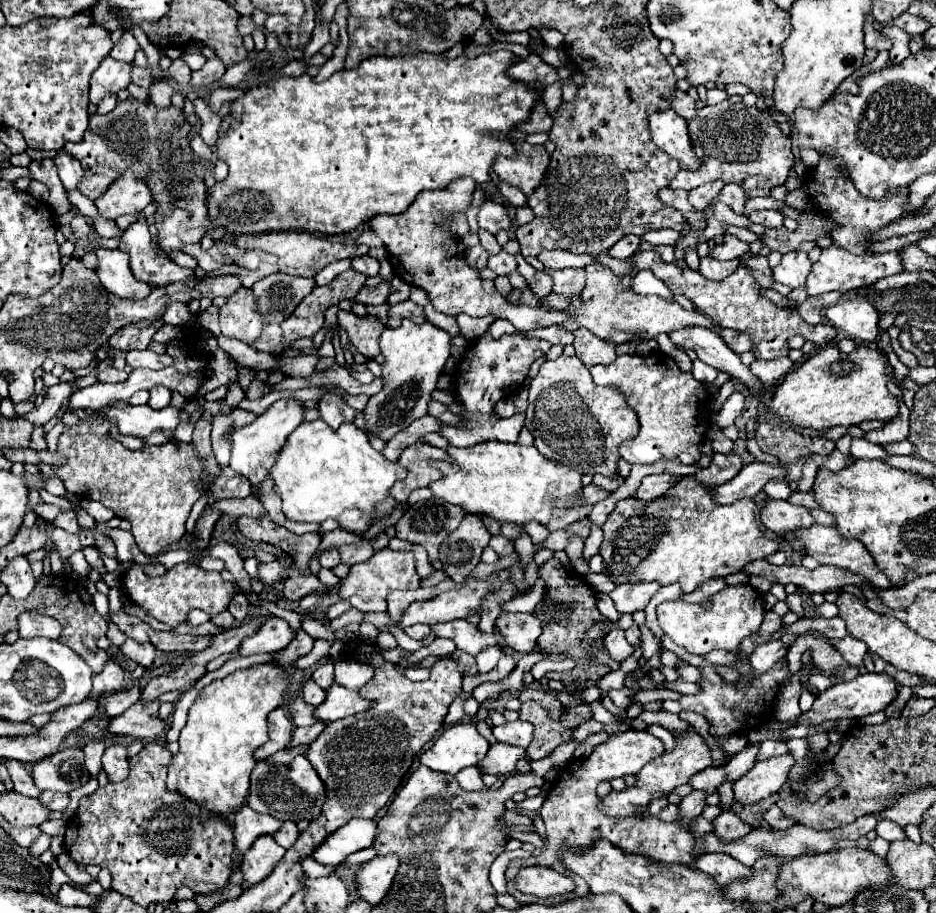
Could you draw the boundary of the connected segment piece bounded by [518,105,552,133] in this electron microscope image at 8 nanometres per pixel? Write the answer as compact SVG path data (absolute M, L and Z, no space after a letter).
M536 105L532 111L532 117L528 123L522 123L518 129L522 133L540 133L540 131L550 131L552 127L552 119L546 115L546 107L544 105Z

